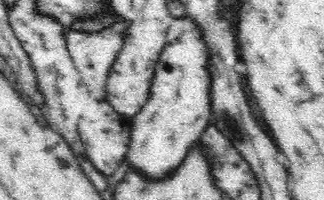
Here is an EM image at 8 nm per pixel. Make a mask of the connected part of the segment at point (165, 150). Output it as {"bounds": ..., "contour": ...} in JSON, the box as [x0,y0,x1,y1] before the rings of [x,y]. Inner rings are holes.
{"bounds":[127,18,213,178],"contour":[[[192,18],[175,19],[167,29],[166,46],[155,66],[150,97],[131,120],[127,160],[146,178],[163,178],[181,166],[185,156],[213,123],[211,58],[204,32]]]}

